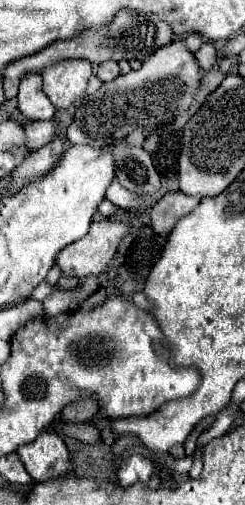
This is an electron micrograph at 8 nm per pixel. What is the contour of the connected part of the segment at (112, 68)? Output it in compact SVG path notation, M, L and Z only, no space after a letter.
M107 61L107 63L101 63L99 69L97 69L97 77L107 83L107 81L113 81L115 77L119 75L119 67L115 61Z

